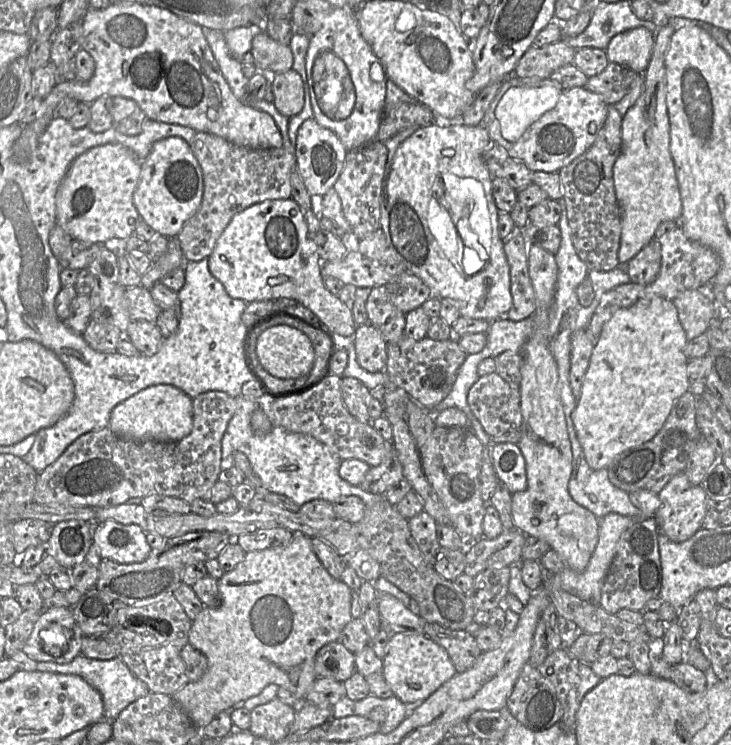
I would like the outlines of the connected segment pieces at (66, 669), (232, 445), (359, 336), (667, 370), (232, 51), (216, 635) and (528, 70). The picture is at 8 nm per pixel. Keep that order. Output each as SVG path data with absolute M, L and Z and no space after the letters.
M80 654L68 664L39 662L36 671L77 675L83 678L101 694L104 707L103 720L109 723L113 723L128 705L151 693L148 685L136 677L120 657L111 660L99 660L91 659Z
M247 399L239 419L238 413L234 413L222 438L222 470L235 467L234 453L242 452L268 492L289 497L299 506L314 499L334 504L342 496L358 496L367 507L369 500L384 498L384 495L369 493L342 479L339 475L342 459L317 439L276 425L265 435L256 434L250 425L250 419L253 412L266 403Z
M367 323L356 327L352 337L359 365L368 372L384 372L387 365L387 342Z
M657 295L617 310L604 324L590 357L581 396L571 414L577 439L592 469L607 469L618 455L650 441L661 430L675 402L689 392L692 381L688 377L689 359L685 354L688 342L676 306Z
M266 20L230 31L203 28L204 35L234 96L244 103L248 80L237 57L250 52L253 38L265 31Z
M295 533L289 545L265 550L247 552L244 559L236 567L218 580L218 591L220 593L220 604L216 607L205 607L192 622L189 631L189 643L194 649L200 651L207 659L207 668L204 675L194 682L186 684L175 694L173 699L188 714L192 722L200 729L208 725L212 719L222 711L229 711L252 697L259 695L270 684L276 684L290 690L300 700L305 700L314 682L318 678L315 673L315 656L324 645L340 640L340 635L345 626L353 619L351 614L351 602L353 590L342 580L335 579L326 570L315 554L311 537L302 533Z
M564 41L542 47L531 46L520 58L514 69L514 75L523 79L546 79L560 68L573 63L575 49Z

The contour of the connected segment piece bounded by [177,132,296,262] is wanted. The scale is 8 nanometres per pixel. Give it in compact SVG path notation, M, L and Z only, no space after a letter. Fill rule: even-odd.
M197 132L189 145L203 173L204 193L199 210L185 223L177 239L186 260L196 262L209 258L218 239L237 213L266 200L291 198L291 175L296 159L295 155L290 154L283 147L251 149L235 145L222 137L205 132Z

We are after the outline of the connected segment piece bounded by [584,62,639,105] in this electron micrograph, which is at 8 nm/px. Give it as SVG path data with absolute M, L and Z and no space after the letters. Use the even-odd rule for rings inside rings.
M610 62L601 73L588 78L584 87L600 95L607 105L614 105L629 92L637 75L626 66Z

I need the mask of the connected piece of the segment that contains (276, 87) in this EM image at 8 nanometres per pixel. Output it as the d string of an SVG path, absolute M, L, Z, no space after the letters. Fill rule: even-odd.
M290 69L277 73L272 82L273 104L284 116L293 117L304 105L304 84L299 73Z

